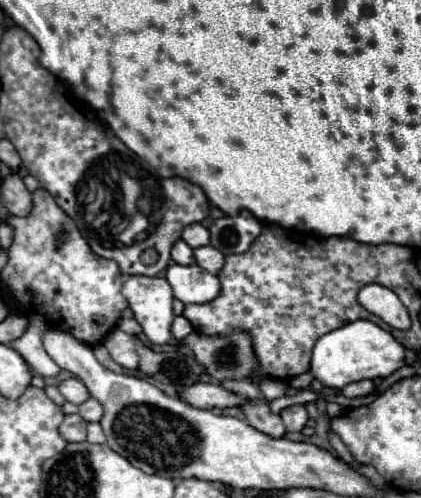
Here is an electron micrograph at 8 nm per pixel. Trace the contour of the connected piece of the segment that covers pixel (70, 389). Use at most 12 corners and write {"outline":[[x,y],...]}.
{"outline":[[77,377],[59,383],[67,401],[81,405],[89,399],[87,387]]}

